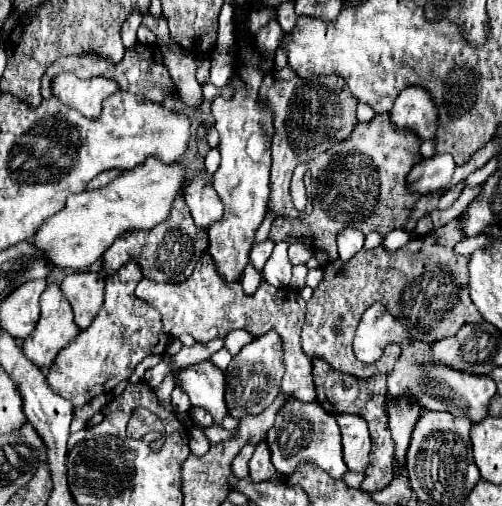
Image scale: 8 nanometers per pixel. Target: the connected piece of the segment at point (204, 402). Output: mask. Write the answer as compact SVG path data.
M201 361L189 365L175 373L175 383L183 393L189 395L193 407L203 407L213 415L213 421L219 425L227 415L225 407L225 377L211 361Z

